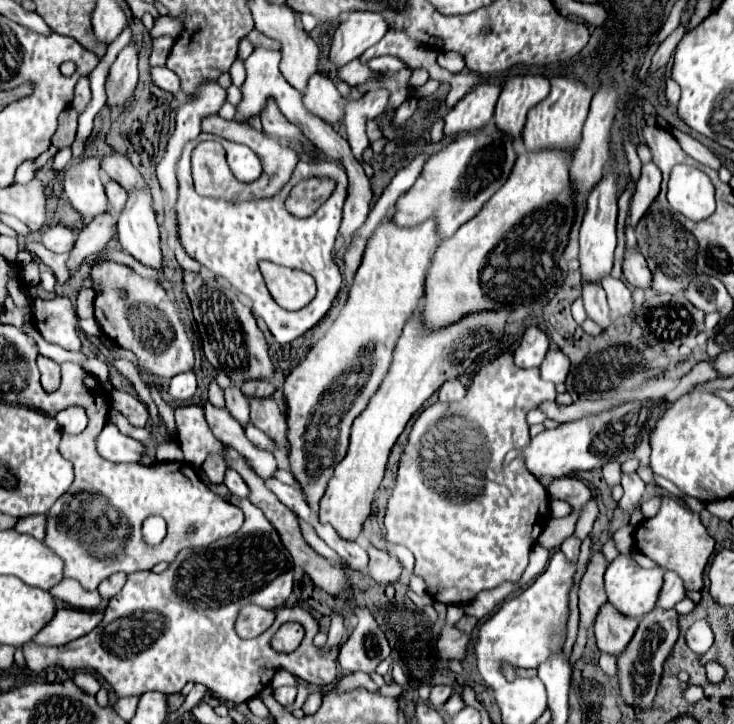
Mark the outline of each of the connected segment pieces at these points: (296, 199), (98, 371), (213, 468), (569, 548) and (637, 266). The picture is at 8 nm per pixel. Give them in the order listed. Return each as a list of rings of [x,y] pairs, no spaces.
[[[330,176],[324,178],[308,178],[302,180],[300,184],[296,184],[296,188],[292,188],[288,200],[286,200],[286,208],[292,216],[312,216],[322,204],[324,200],[328,200],[328,196],[334,192],[334,180]]]
[[[88,356],[88,358],[82,362],[82,368],[84,368],[86,372],[90,372],[92,376],[96,376],[100,382],[104,382],[104,380],[108,378],[108,366],[106,366],[106,362],[98,360],[96,356]]]
[[[208,456],[208,460],[202,464],[202,472],[206,474],[210,484],[224,484],[224,472],[226,464],[220,456]]]
[[[570,536],[570,538],[566,538],[566,540],[562,542],[560,550],[564,552],[564,556],[566,556],[570,562],[576,562],[576,560],[578,560],[578,552],[580,552],[580,540],[574,538],[574,536]]]
[[[632,250],[632,252],[626,252],[624,256],[624,278],[628,284],[632,286],[638,286],[642,290],[650,290],[650,280],[652,280],[652,274],[646,266],[646,260],[640,256],[638,250]]]

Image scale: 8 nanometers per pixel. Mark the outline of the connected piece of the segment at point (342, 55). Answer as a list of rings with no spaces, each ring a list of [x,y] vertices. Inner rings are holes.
[[[350,12],[342,18],[340,26],[334,32],[330,48],[330,64],[344,66],[364,54],[370,46],[382,40],[390,30],[390,24],[384,16],[376,12]]]

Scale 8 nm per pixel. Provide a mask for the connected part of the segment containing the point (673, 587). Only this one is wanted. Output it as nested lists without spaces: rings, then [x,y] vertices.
[[[666,572],[664,574],[664,586],[660,590],[660,596],[658,596],[658,602],[656,606],[664,608],[664,610],[670,610],[674,608],[682,598],[686,596],[686,590],[682,586],[682,580],[676,572]]]

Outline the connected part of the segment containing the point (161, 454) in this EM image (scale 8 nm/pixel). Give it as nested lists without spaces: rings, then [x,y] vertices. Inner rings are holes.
[[[175,441],[167,443],[156,443],[156,456],[157,462],[170,462],[177,461],[183,462],[184,456],[179,444]],[[170,460],[170,461],[166,461]]]

